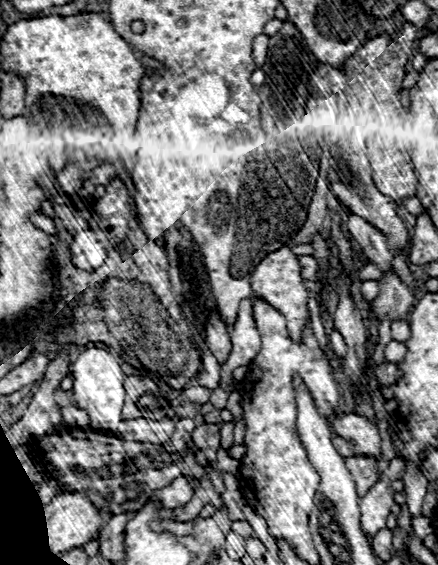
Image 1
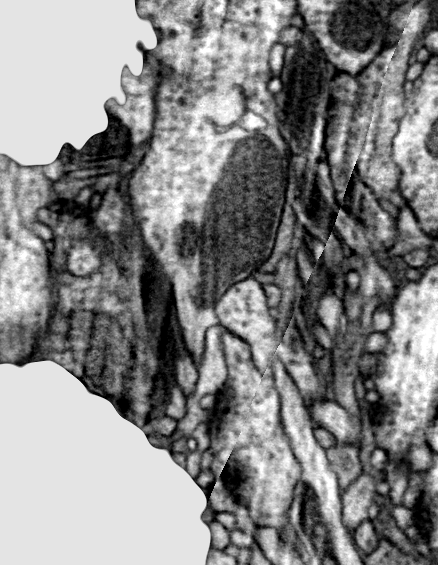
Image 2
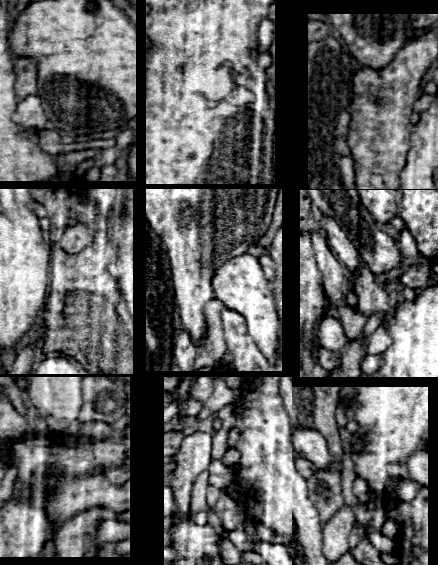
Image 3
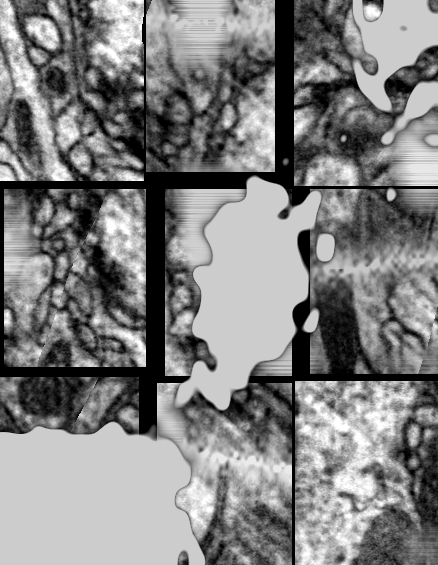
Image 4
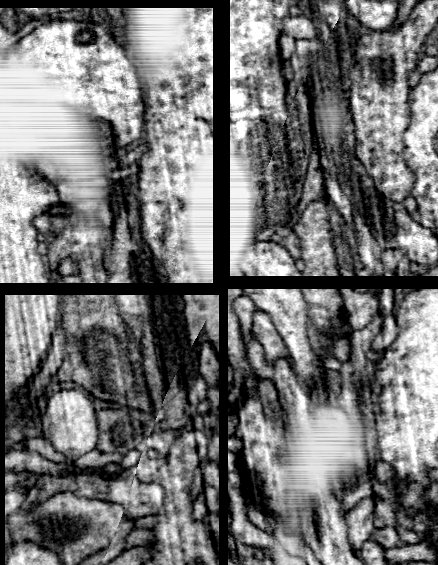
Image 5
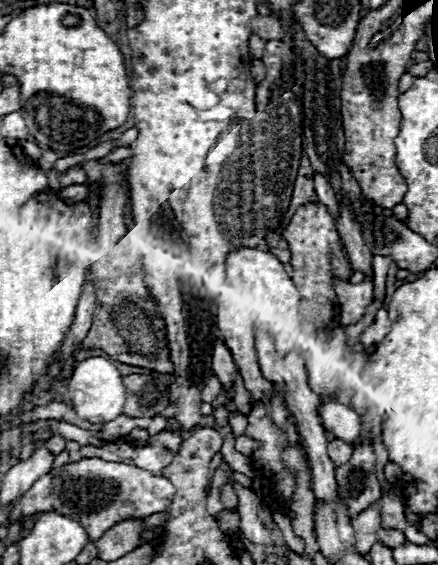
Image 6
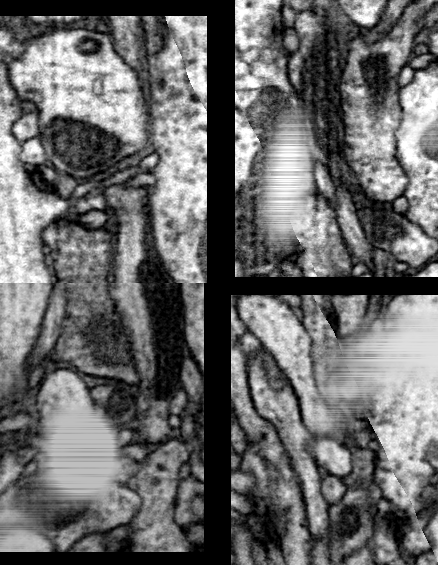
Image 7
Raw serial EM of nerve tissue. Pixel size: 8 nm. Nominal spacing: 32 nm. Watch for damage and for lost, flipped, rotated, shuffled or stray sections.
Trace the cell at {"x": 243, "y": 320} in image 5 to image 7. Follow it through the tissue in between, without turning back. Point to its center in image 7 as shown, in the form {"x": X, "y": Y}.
{"x": 250, "y": 342}

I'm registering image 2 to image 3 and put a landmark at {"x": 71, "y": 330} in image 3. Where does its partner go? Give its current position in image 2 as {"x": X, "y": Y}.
{"x": 77, "y": 352}

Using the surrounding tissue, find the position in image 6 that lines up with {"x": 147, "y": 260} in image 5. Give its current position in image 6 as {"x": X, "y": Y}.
{"x": 167, "y": 223}

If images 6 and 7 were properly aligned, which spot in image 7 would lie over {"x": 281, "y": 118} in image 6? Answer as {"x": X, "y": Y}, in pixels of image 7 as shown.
{"x": 281, "y": 111}

